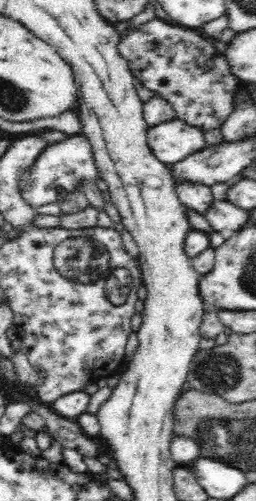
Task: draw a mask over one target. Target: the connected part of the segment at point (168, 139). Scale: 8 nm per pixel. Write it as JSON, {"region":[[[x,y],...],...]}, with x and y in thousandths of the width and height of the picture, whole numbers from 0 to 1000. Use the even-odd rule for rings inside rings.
{"region":[[[699,238],[582,253],[574,285],[594,307],[660,331],[813,291],[793,259]]]}

